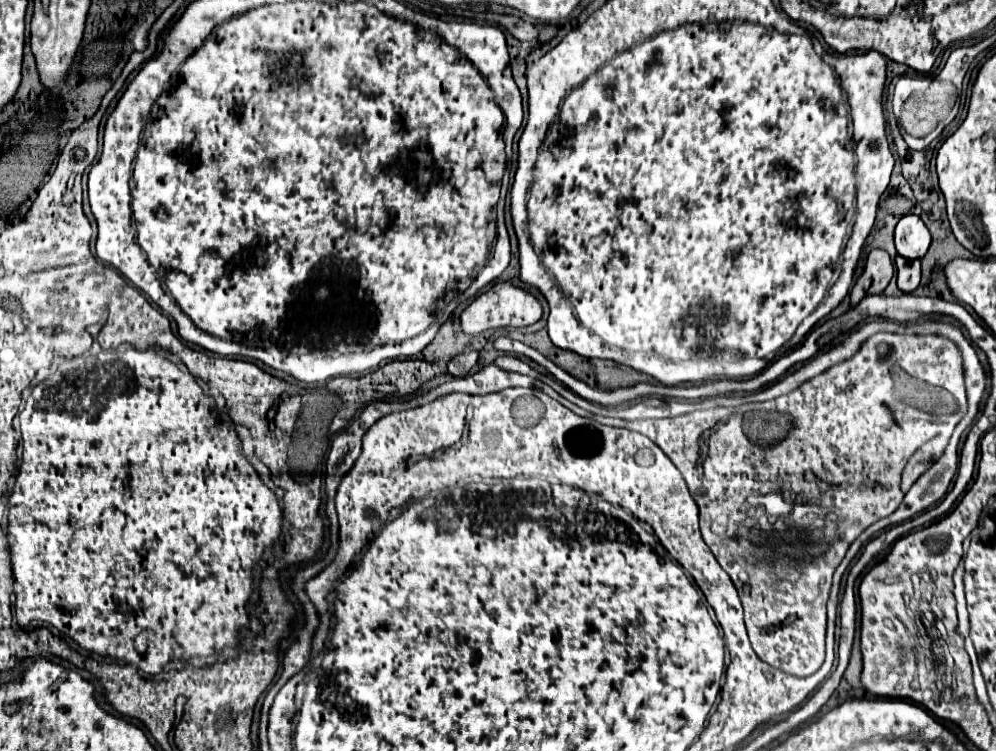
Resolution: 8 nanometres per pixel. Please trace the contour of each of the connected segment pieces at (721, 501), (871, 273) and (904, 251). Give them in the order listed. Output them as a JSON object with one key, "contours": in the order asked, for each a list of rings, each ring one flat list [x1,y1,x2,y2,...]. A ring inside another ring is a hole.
{"contours":[[[887,332,875,334,875,336,871,336,871,338,861,346,859,354,855,354,851,360,845,360,845,362,841,362,841,364,837,364,837,366,833,366,833,368,829,368,827,372,819,374,817,378,807,380,803,386,799,386,799,388,793,390,791,394,785,394,785,396,779,396,779,398,775,398,775,400,767,400,767,402,745,404,745,406,741,406,739,410,737,410,737,408,729,408,729,420,715,420,715,418,711,418,711,410,697,410,697,412,691,412,691,414,683,414,683,416,675,416,675,418,663,418,663,420,635,420,635,422,627,422,627,420,617,420,617,418,605,416,595,416,595,414,588,413,577,405,569,402,569,400,559,396,560,394,557,394,557,392,555,392,555,390,550,386,543,384,543,382,539,382,539,380,529,378,529,376,521,376,521,374,513,374,513,372,505,372,505,370,497,368,495,364,491,364,491,366,481,368,481,370,475,372,475,374,469,374,469,376,465,376,465,378,453,378,453,380,447,382,447,384,443,384,443,386,439,386,439,388,435,388,435,390,431,390,431,392,427,392,427,394,417,394,417,396,413,396,413,398,409,398,409,400,397,400,397,402,371,402,371,404,367,404,367,406,361,410,361,414,355,416,355,420,353,420,353,422,351,422,351,424,341,432,341,434,337,434,337,436,333,438,331,452,329,452,329,458,327,458,327,476,325,476,325,490,327,490,327,496,329,496,331,532,335,532,335,534,339,532,337,516,335,516,335,512,333,512,333,504,335,504,333,496,335,496,337,488,339,488,341,478,343,478,343,476,353,468,355,460,361,456,361,440,363,440,363,434,365,434,367,428,371,428,371,424,375,424,375,420,379,420,379,418,383,418,383,416,387,416,387,414,391,414,391,412,399,412,399,410,407,410,407,408,417,408,419,404,433,402,435,398,445,396,445,394,451,394,451,392,465,392,465,394,491,394,491,392,499,392,499,390,515,388,515,386,539,388,539,390,543,390,545,394,565,405,565,407,569,408,577,415,597,420,597,423,599,424,605,424,605,426,619,426,619,428,629,428,629,430,641,432,643,436,647,436,649,440,653,440,653,442,655,442,655,444,657,444,657,446,659,446,659,448,661,448,669,458,671,458,671,462,673,462,673,464,681,470,681,474,685,476,685,480,687,480,687,484,689,484,688,487,690,493,693,498,695,498,697,506,699,506,699,514,701,514,701,518,699,518,700,532,703,534,705,544,707,544,707,546,711,548,711,552,715,554,717,562,719,562,719,564,723,566,723,570,729,574,731,568,735,568,737,564,741,564,741,562,745,560,745,564,741,564,741,566,731,574,731,580,733,580,733,584,735,584,735,588,737,588,737,592,739,592,739,598,741,598,741,604,743,604,743,610,745,610,745,626,747,626,749,640,751,640,751,646,753,646,755,654,757,654,761,660,765,660,767,664,771,664,771,666,775,666,775,668,781,668,783,672,789,672,789,674,793,674,793,676,809,676,809,674,817,672,825,660,827,601,829,599,833,574,839,564,841,564,843,556,845,556,845,552,847,552,847,548,849,548,849,544,851,544,851,542,853,542,853,540,855,540,855,538,857,538,857,536,859,536,867,526,871,526,871,524,877,522,879,518,889,516,891,512,897,510,897,506,901,504,901,500,903,500,903,496,905,496,905,490,901,488,901,474,903,474,903,468,905,468,905,464,909,462,909,458,915,454,917,448,921,448,921,446,923,446,925,442,929,442,931,438,935,438,935,436,941,436,941,438,945,436,945,438,949,438,951,432,953,432,953,428,955,428,955,424,963,418,963,414,965,414,965,410,967,410,967,398,965,398,965,384,963,384,963,364,961,364,961,354,959,354,959,350,955,348,955,344,953,344,951,340,947,340,947,338,943,338,943,336,905,336,905,334,887,334],[711,420,715,420,715,426,717,426,717,428,711,432,711,438,709,438,709,456,707,456,707,460,703,462,703,472,699,470,699,474,697,474,697,440,699,440,701,432,705,432,705,430,711,428,711,426,709,426],[773,492,781,492,783,512,781,512,779,516,775,516,775,518,769,516,765,504,759,504,759,508,749,504,749,496,765,496,765,494,773,494],[799,498,801,498,801,502,807,502,807,506,809,506,809,508,807,508,807,510,809,510,807,514,809,514,809,516,801,518,801,520,803,520,801,524,795,524,793,518,795,518,795,508,797,508],[811,554,817,555,815,556,815,562,807,562,807,558,809,558]],[[871,250,865,270,851,290,851,308,869,294,883,294,893,278,893,262,885,250]],[[903,216,895,228,895,248,907,260,923,258,931,244,931,234,919,216]]]}

